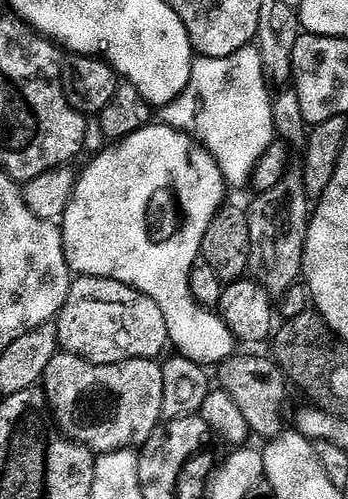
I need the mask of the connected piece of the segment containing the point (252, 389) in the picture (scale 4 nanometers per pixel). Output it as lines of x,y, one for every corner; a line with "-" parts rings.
234,354
225,363
216,365
215,376
216,372
225,387
224,395
233,400
239,410
243,410
243,418
247,418
247,426
254,437
272,438
281,435
281,403
285,400
287,381
272,359

